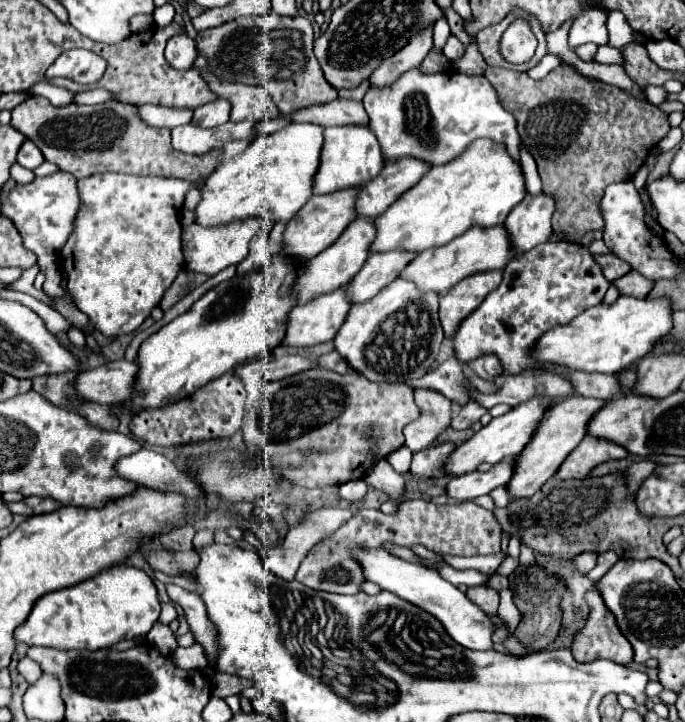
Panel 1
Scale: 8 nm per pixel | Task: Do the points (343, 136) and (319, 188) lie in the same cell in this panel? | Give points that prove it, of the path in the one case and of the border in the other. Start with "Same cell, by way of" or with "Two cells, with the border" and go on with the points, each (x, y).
Same cell, by way of (334, 162)

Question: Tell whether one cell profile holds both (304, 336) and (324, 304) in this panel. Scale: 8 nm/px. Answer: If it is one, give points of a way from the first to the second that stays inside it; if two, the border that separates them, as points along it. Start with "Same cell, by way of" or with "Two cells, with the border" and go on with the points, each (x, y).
Same cell, by way of (318, 329)

